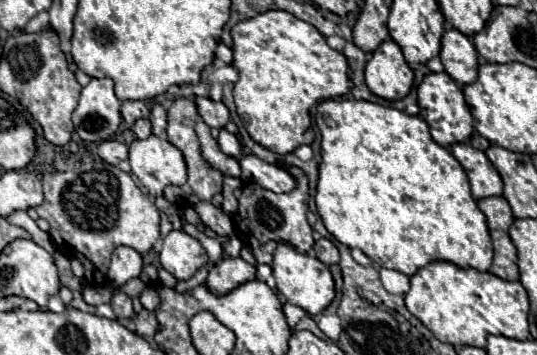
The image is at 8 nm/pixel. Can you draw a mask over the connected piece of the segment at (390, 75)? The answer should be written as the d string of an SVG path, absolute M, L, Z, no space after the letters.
M384 41L372 53L372 59L366 63L364 77L368 89L388 101L406 97L414 83L414 73L394 41Z

